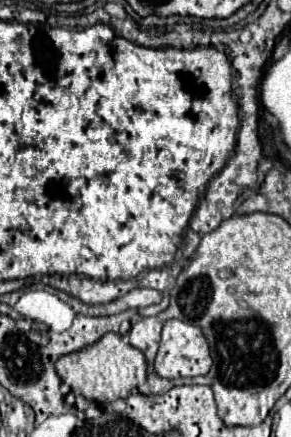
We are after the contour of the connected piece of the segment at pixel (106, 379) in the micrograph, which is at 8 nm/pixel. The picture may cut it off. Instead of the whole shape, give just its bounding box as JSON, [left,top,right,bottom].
[55,334,147,402]

